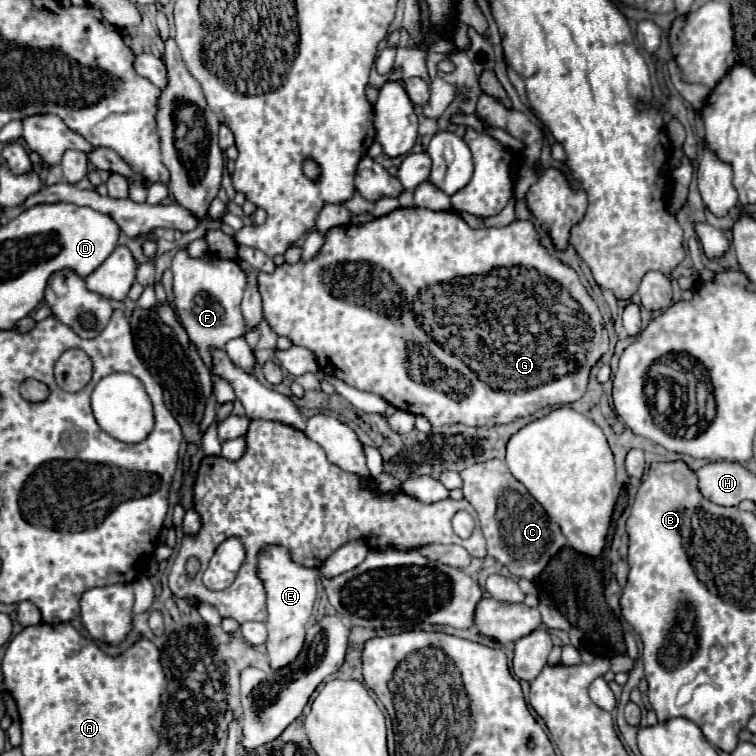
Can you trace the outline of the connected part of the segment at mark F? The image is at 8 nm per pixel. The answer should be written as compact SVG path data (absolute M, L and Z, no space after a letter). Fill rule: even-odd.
M185 249L177 251L173 257L173 293L177 311L183 319L185 331L189 339L197 345L203 361L211 367L211 359L207 359L207 347L225 347L229 339L245 335L243 315L241 315L241 299L247 287L247 273L243 271L237 259L195 259L189 257Z

